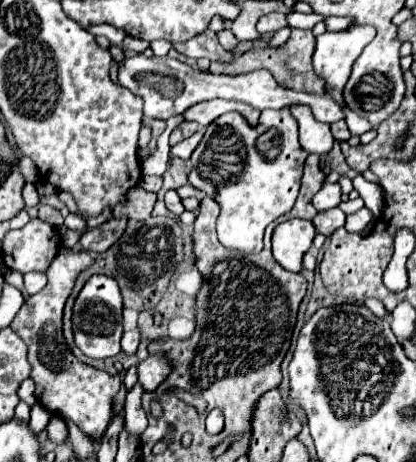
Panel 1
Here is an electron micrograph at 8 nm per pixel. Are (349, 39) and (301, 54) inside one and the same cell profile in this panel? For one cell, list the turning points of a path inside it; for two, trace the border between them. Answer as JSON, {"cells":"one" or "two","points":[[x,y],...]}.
{"cells":"two","points":[[316,38],[316,49],[312,58],[312,64],[314,70],[317,72],[317,75],[320,75],[325,80],[326,87]]}

